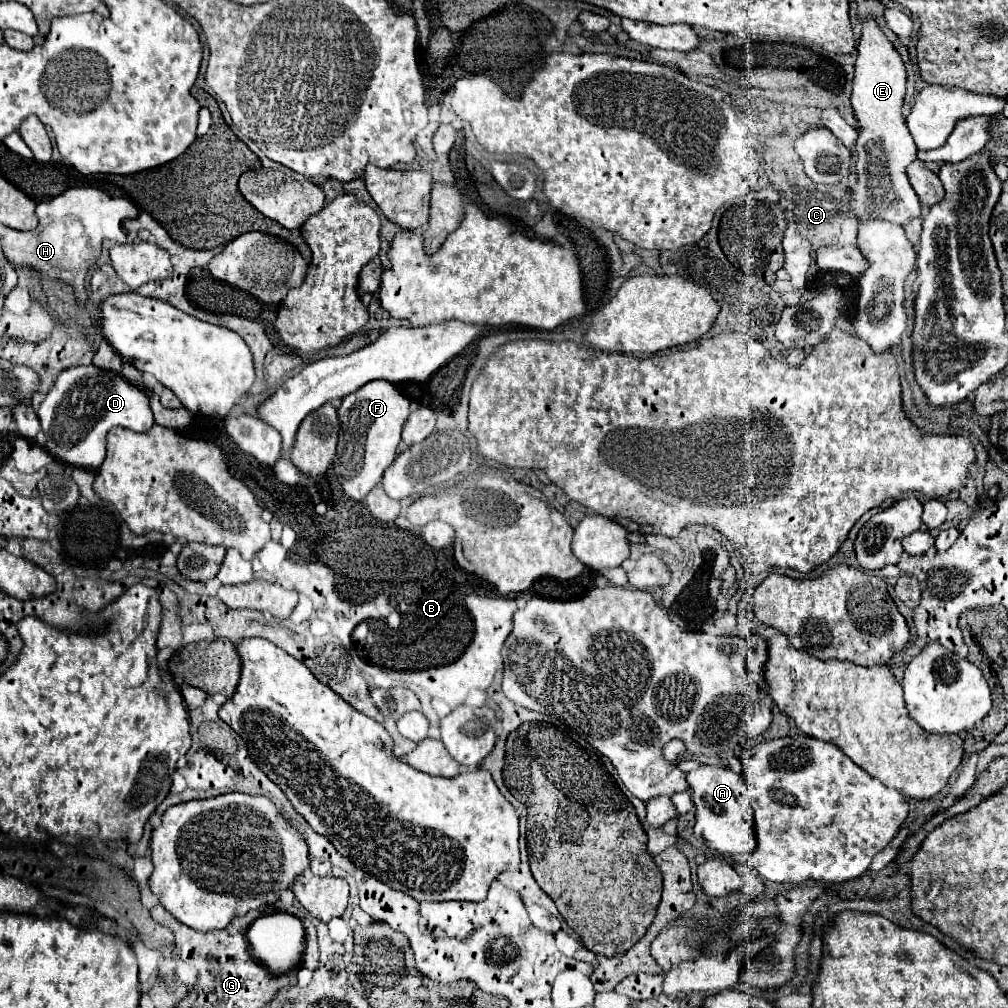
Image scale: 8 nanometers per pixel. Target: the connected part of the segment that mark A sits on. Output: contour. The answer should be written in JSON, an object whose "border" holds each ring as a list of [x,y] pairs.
{"border":[[[701,765],[695,771],[687,773],[687,783],[691,789],[691,799],[695,803],[695,837],[701,837],[709,847],[717,847],[719,853],[751,853],[755,849],[755,823],[753,823],[753,809],[745,801],[747,783],[743,775],[733,773],[729,767],[711,767]]]}

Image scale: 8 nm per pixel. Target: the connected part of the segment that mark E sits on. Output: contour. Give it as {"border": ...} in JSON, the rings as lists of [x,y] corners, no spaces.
{"border":[[[867,19],[857,43],[855,79],[851,93],[851,105],[855,109],[857,123],[861,125],[855,149],[855,169],[859,183],[857,189],[847,195],[855,217],[881,217],[895,223],[907,223],[921,217],[921,203],[917,199],[917,193],[911,189],[905,173],[907,165],[917,159],[917,147],[901,115],[903,97],[905,65],[895,47],[879,31],[875,21]]]}

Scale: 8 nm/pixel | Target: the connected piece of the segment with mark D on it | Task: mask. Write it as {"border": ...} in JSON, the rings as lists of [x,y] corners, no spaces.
{"border":[[[95,365],[61,371],[37,411],[41,429],[47,437],[47,451],[73,467],[95,471],[105,459],[105,435],[111,427],[119,425],[141,433],[153,425],[149,397],[151,395],[145,387],[127,383],[121,375],[103,371]]]}

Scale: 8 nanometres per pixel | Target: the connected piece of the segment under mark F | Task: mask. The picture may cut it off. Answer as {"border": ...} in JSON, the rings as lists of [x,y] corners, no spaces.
{"border":[[[377,379],[363,385],[359,391],[343,397],[337,411],[341,431],[333,469],[347,497],[361,503],[367,497],[367,491],[379,485],[383,471],[393,463],[397,455],[401,427],[409,417],[409,399],[403,397],[393,383]]]}

